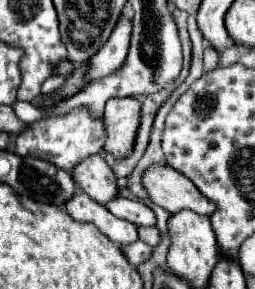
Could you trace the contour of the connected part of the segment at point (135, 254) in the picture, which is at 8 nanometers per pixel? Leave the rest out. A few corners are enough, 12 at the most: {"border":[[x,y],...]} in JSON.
{"border":[[142,240],[122,246],[132,266],[150,258],[152,248]]}

